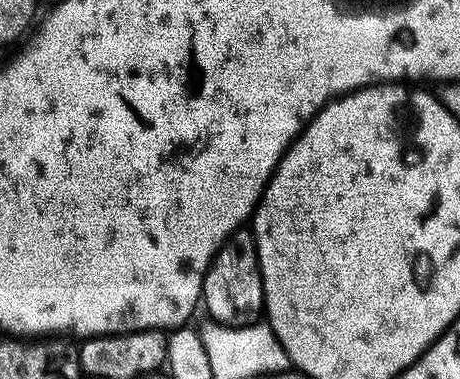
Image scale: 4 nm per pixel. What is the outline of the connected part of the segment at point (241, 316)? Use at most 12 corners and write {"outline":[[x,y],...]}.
{"outline":[[252,230],[235,232],[205,271],[208,318],[248,327],[265,294]]}

